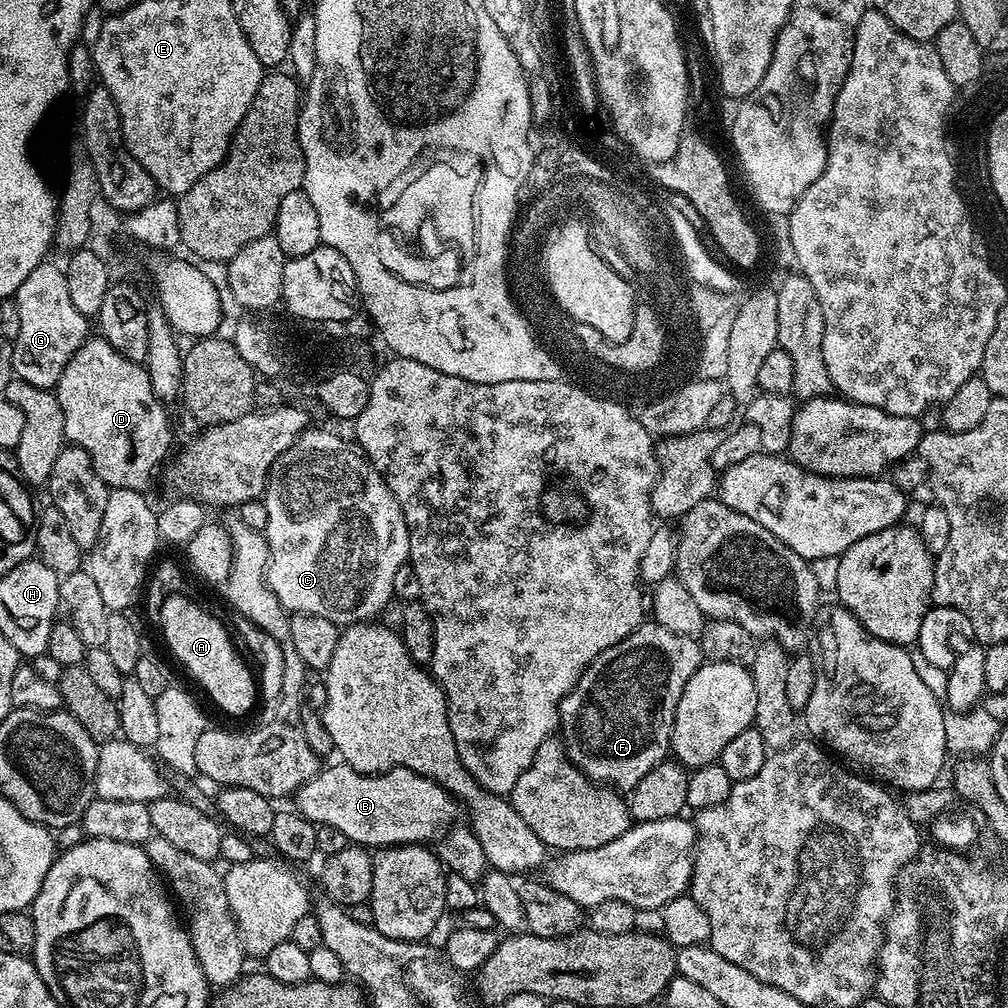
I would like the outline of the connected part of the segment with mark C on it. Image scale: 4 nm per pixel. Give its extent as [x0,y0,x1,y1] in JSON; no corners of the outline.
[262,428,410,626]

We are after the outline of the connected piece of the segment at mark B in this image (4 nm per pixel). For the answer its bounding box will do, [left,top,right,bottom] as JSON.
[295,762,458,850]

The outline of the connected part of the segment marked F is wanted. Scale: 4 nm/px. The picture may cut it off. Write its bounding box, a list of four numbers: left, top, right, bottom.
[559,622,702,793]

